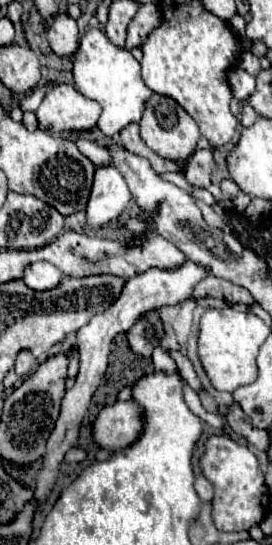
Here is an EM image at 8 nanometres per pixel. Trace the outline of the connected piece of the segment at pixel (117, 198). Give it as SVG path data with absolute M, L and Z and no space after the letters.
M107 165L95 169L95 181L87 201L87 225L91 229L101 229L111 221L119 221L125 215L131 193L123 175Z

